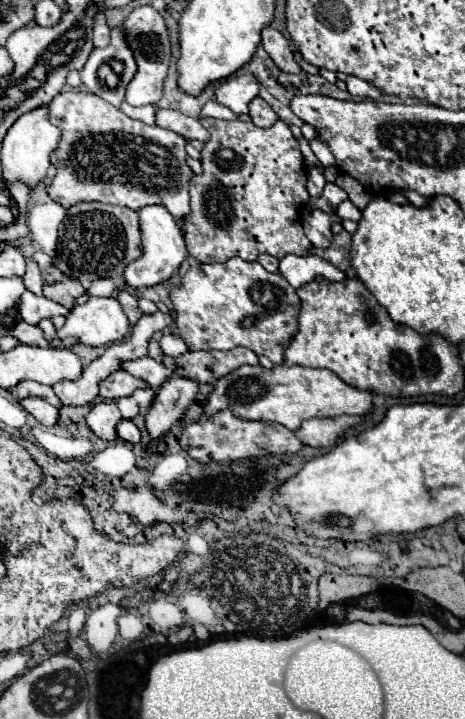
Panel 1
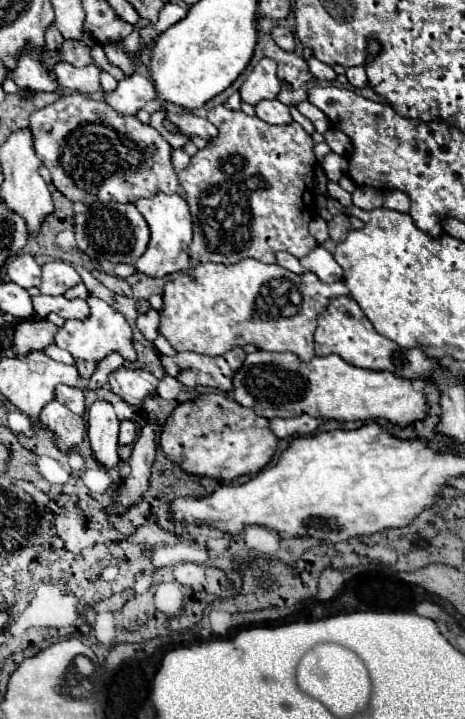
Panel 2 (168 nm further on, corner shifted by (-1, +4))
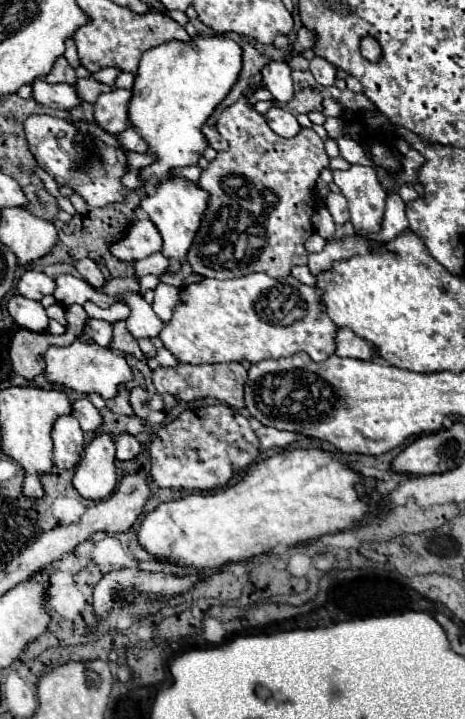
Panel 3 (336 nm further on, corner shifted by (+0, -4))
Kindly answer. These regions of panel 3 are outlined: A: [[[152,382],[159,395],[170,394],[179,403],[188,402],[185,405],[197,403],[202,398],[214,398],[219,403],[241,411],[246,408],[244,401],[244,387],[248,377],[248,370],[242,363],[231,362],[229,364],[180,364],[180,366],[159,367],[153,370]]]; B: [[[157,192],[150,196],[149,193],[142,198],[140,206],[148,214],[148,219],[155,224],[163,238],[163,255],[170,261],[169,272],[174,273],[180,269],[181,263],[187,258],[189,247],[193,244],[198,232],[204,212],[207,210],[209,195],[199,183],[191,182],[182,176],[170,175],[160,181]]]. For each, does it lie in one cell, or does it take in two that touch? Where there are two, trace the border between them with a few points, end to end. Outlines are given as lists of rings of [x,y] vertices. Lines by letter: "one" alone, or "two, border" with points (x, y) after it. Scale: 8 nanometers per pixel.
A: one
B: one

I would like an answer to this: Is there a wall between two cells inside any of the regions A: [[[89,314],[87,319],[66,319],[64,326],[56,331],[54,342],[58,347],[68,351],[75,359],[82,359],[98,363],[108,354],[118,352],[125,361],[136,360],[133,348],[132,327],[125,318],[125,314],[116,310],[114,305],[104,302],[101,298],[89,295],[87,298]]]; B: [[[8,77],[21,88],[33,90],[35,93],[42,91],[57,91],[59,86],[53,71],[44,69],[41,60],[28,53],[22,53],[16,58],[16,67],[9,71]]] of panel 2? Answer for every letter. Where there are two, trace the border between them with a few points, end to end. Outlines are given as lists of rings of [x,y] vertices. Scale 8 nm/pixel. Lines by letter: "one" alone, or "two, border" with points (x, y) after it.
A: one
B: one

